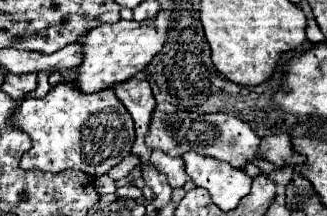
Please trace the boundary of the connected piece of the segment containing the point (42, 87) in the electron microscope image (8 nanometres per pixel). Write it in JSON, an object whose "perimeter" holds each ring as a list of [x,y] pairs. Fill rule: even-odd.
{"perimeter":[[[38,73],[37,89],[34,89],[32,93],[28,93],[25,96],[25,98],[26,97],[42,98],[48,93],[50,89],[51,89],[51,86],[48,82],[48,73]]]}

